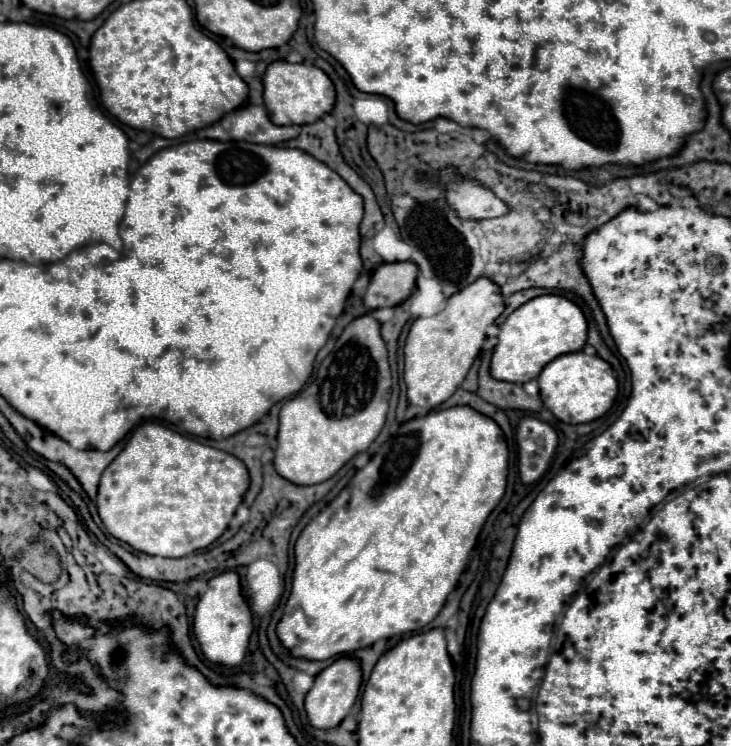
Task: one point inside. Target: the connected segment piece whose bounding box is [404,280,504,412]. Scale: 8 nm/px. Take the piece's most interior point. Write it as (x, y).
(439, 351)

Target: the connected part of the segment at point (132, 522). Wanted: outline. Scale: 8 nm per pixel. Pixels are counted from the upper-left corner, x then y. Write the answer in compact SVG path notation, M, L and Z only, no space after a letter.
M144 422L132 432L126 448L104 470L102 492L98 490L96 506L100 520L114 538L144 554L182 558L194 550L204 550L224 534L248 490L248 482L248 470L236 456L186 438L162 424Z

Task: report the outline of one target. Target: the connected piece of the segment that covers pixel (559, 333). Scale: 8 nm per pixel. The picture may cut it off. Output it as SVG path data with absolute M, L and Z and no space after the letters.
M546 294L528 300L514 310L500 326L498 344L492 352L490 374L496 380L524 384L540 374L540 370L554 358L582 350L586 344L586 318L582 310L564 296Z

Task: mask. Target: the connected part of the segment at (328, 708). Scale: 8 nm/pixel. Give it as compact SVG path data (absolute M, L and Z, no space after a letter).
M338 658L334 664L330 664L328 668L324 668L316 676L314 686L310 688L310 692L306 694L306 700L304 700L308 722L314 728L320 728L320 730L328 730L328 728L338 726L346 718L346 714L350 712L350 708L354 706L358 690L360 690L360 684L362 684L360 664L354 658Z

